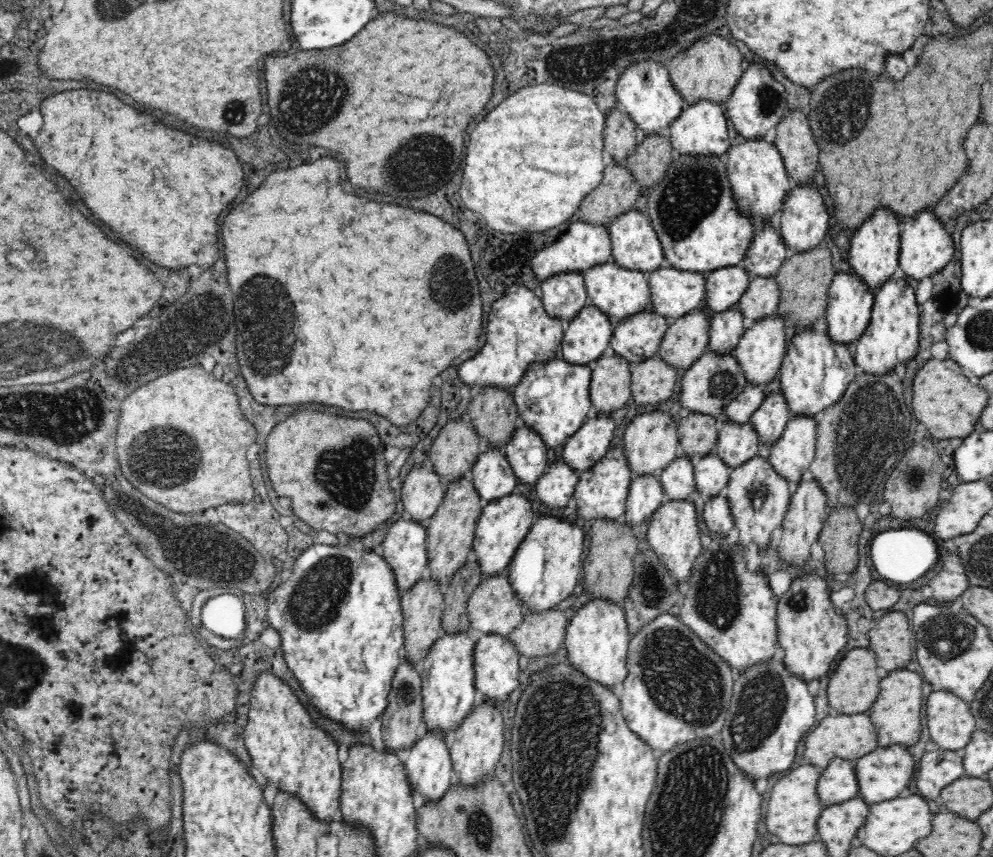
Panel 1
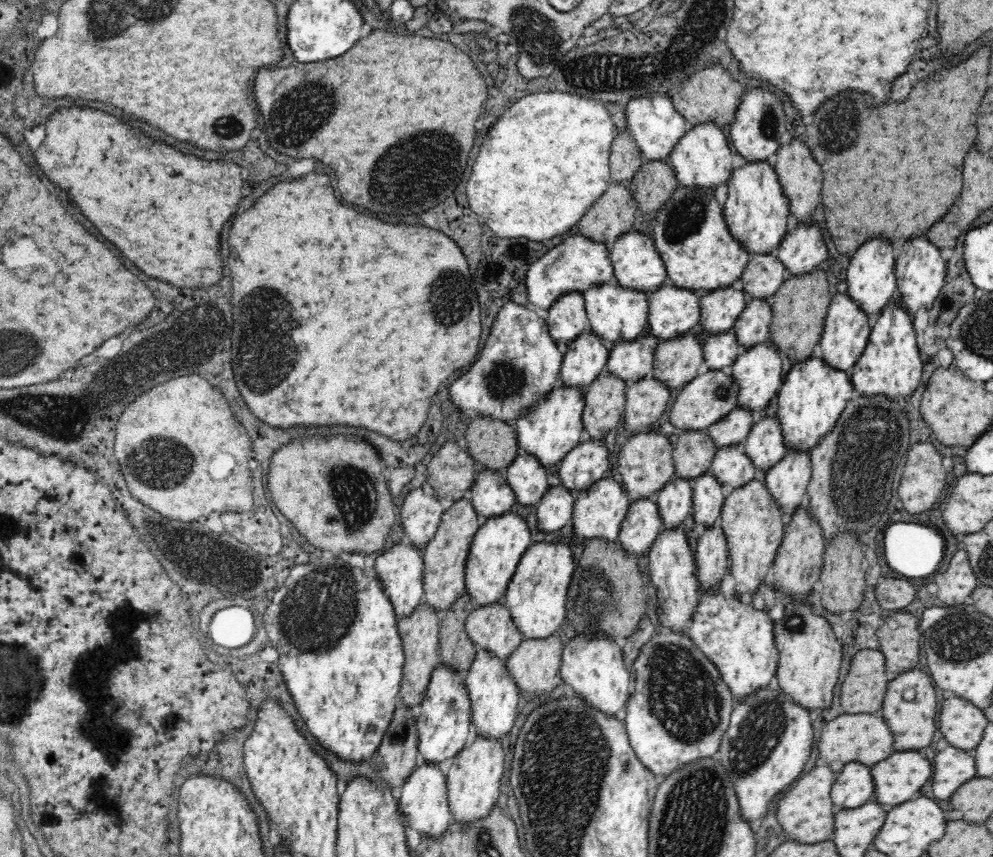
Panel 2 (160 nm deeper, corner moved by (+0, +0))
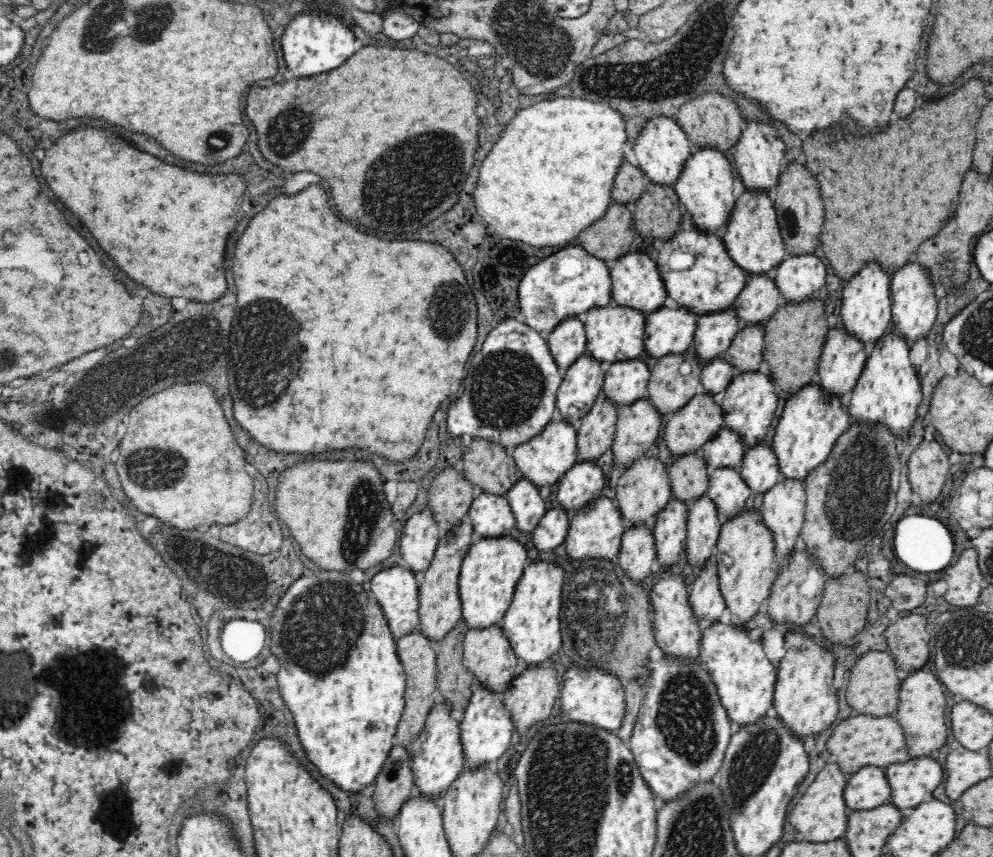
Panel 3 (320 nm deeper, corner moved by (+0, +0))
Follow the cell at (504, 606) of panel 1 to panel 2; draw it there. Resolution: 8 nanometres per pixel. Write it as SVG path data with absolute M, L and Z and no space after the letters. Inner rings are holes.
M502 602L475 608L465 622L465 631L478 650L486 651L506 663L520 646L522 635L512 623L508 607Z

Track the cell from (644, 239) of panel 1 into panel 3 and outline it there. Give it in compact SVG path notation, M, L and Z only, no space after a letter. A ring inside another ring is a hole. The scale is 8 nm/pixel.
M637 247L635 252L621 256L612 262L610 264L610 272L612 305L642 311L644 315L651 315L664 307L664 301L667 297L664 281L660 277L657 263L648 256L648 251Z

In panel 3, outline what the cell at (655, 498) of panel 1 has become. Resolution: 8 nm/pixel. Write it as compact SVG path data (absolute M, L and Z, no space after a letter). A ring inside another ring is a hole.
M652 527L626 528L621 538L618 563L628 579L642 585L648 576L655 575L655 560Z

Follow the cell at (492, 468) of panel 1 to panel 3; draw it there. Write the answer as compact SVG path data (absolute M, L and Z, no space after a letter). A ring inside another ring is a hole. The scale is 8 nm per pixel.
M481 493L473 500L469 520L481 539L499 539L514 530L515 517L506 496Z

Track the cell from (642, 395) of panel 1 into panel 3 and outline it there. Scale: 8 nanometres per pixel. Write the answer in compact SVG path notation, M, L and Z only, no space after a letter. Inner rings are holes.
M649 400L617 407L617 423L612 442L612 464L625 470L652 447L659 439L662 418Z

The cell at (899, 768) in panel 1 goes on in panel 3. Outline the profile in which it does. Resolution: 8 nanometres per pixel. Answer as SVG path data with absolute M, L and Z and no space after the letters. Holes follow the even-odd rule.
M935 755L912 758L884 769L892 787L891 803L904 812L931 800L932 793L945 779Z

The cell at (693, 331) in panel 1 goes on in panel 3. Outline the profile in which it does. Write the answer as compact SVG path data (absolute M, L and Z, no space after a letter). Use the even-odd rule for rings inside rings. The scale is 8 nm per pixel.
M691 347L682 355L668 355L651 364L651 376L648 382L649 402L657 409L660 416L682 410L690 400L694 400L694 396L702 392L702 366L698 363L696 353Z

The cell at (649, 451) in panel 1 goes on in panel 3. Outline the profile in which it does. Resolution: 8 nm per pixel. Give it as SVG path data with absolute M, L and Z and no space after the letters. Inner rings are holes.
M642 455L636 462L628 467L624 475L617 481L615 488L616 498L618 500L618 509L623 517L625 528L630 527L652 527L654 520L666 510L670 500L672 500L672 491L670 479L666 468L658 459L649 458Z

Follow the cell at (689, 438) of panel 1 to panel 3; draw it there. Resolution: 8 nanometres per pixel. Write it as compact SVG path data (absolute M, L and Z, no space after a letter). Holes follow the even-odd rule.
M700 452L676 458L667 470L673 500L690 506L692 502L707 494L710 468Z

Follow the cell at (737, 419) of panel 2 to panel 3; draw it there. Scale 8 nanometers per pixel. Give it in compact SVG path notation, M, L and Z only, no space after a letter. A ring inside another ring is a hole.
M723 428L714 440L704 444L700 454L710 470L716 470L724 467L740 468L745 451L741 437Z

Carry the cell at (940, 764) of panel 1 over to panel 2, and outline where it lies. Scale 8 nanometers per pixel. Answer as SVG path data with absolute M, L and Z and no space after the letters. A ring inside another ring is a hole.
M952 745L938 751L931 776L934 798L949 800L956 790L974 778L976 773L975 757L972 752Z

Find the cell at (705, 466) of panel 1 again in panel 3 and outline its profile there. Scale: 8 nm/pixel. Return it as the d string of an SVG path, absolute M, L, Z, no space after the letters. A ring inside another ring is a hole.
M707 494L690 504L687 512L685 554L688 564L695 572L714 559L723 523Z

